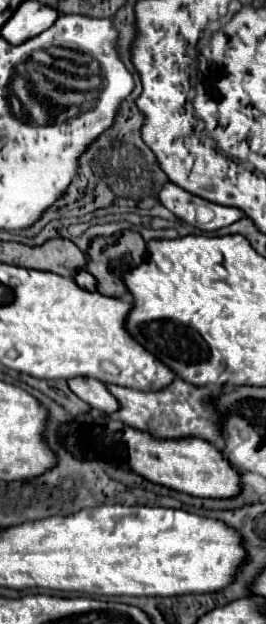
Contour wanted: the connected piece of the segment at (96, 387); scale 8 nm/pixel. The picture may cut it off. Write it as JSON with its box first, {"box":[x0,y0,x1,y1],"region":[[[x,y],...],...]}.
{"box":[69,378,119,414],"region":[[[73,378],[69,380],[69,388],[91,408],[97,408],[103,414],[115,414],[119,410],[117,398],[107,390],[107,386],[95,378]]]}

